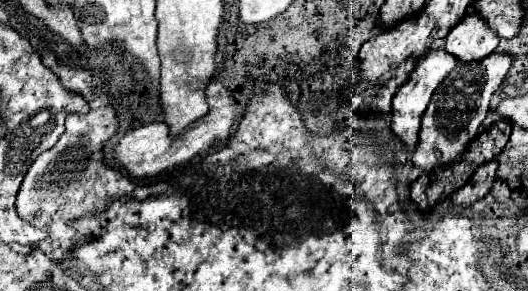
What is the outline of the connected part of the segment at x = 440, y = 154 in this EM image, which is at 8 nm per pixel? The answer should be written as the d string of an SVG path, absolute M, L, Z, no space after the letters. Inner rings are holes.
M493 53L477 63L459 63L445 81L435 89L429 107L423 113L419 143L411 155L413 165L421 167L425 173L431 173L435 167L445 167L455 163L467 151L467 145L475 135L479 135L479 123L485 119L485 107L489 107L489 99L495 89L505 79L511 57L507 53ZM473 127L473 135L467 129Z

